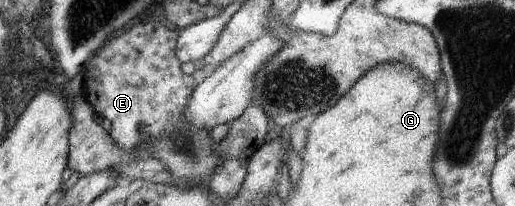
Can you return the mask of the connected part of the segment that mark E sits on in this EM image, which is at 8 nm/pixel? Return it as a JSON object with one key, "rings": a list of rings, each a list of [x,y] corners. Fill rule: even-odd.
{"rings":[[[150,22],[144,27],[134,25],[128,31],[114,35],[112,39],[107,39],[83,65],[88,68],[88,71],[84,75],[87,84],[82,94],[93,109],[95,118],[110,121],[109,135],[118,147],[128,151],[146,152],[153,158],[163,161],[173,179],[186,179],[186,181],[200,179],[199,183],[191,185],[204,184],[207,186],[211,173],[225,158],[215,153],[219,142],[213,143],[209,139],[208,136],[212,130],[197,128],[183,117],[186,104],[198,84],[192,77],[182,74],[181,63],[178,61],[177,55],[174,55],[176,40],[176,31],[168,31],[166,27]],[[203,177],[207,177],[208,181],[202,182]]]}

